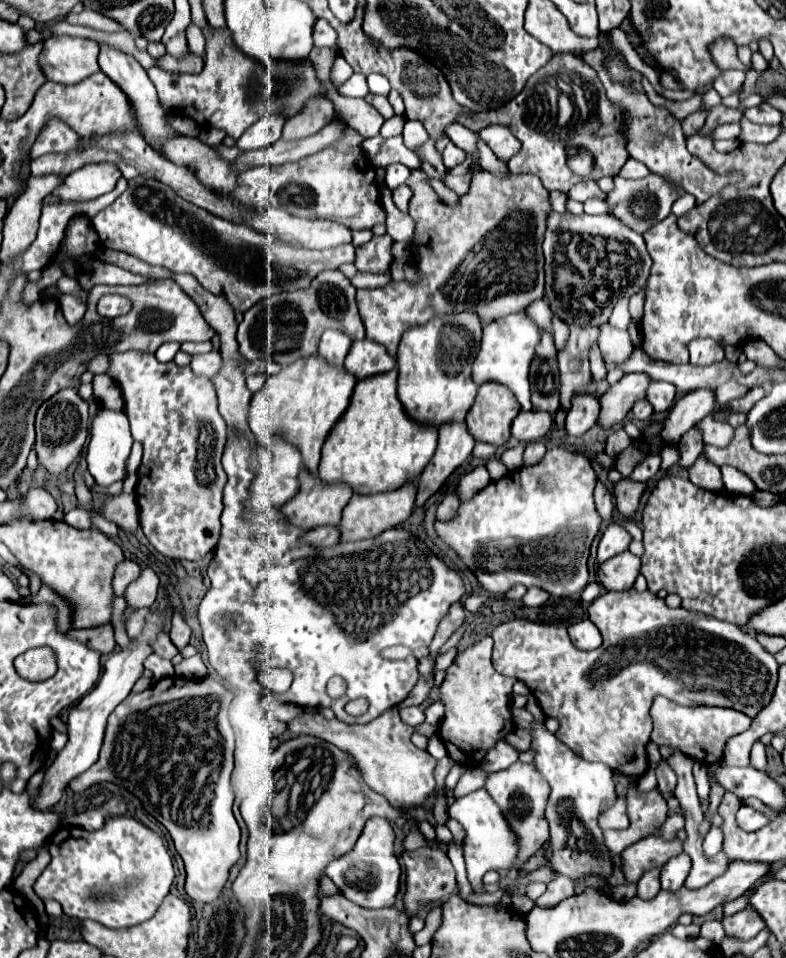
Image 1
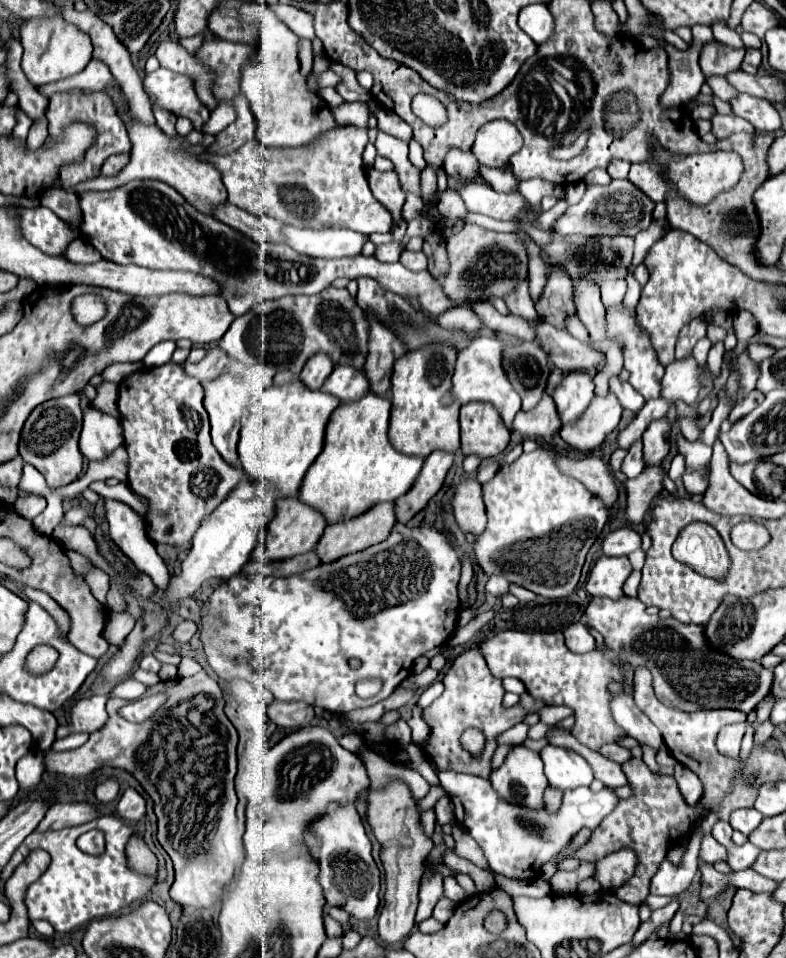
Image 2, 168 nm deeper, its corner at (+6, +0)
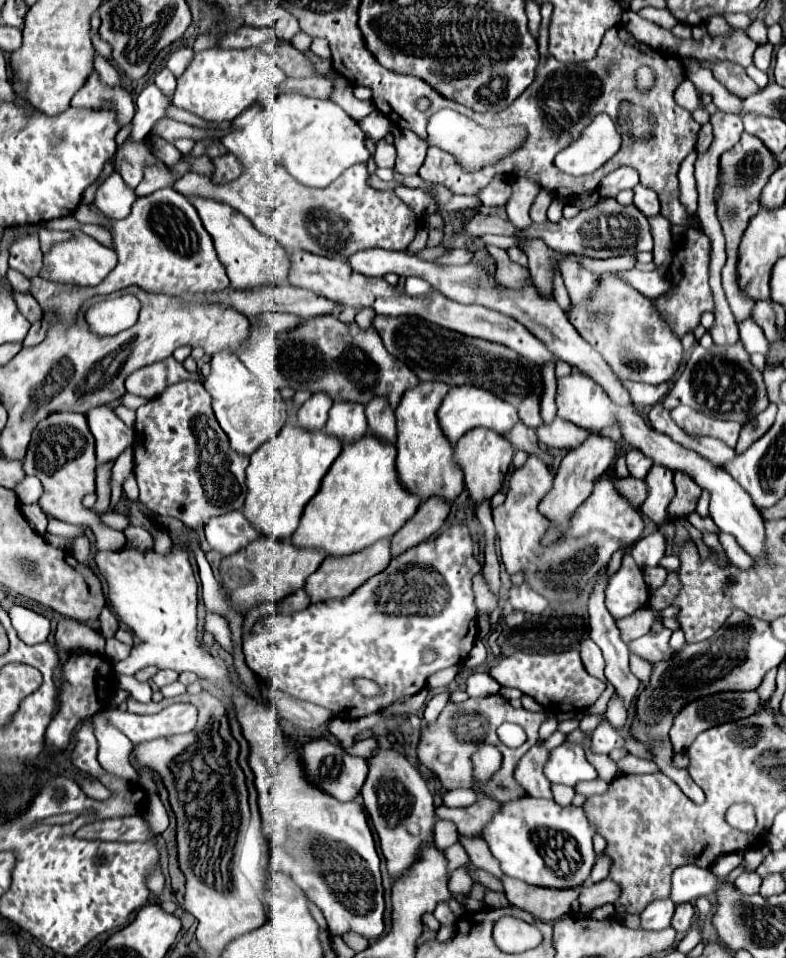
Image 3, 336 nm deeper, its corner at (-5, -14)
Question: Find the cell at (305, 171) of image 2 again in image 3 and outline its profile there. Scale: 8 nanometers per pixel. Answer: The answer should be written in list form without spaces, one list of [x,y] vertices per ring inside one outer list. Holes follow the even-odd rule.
[[[254,164],[242,172],[240,178],[222,186],[214,186],[208,176],[188,172],[174,184],[174,190],[186,198],[204,196],[228,204],[244,214],[256,230],[284,248],[306,250],[340,260],[366,248],[406,250],[418,234],[420,218],[394,192],[374,190],[366,180],[366,164],[354,164],[328,188],[308,188],[296,182],[282,166],[266,168],[264,164]]]

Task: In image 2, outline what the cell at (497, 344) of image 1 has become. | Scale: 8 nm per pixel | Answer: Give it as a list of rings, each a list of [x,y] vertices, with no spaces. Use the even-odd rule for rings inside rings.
[[[487,336],[475,338],[457,356],[457,366],[455,366],[455,374],[453,374],[453,390],[451,392],[461,404],[467,404],[467,402],[473,402],[473,400],[491,402],[499,410],[505,426],[511,430],[513,416],[521,408],[521,398],[519,398],[519,394],[515,392],[515,388],[511,386],[511,382],[505,374],[503,348],[505,346],[501,342],[497,342],[497,338],[487,338]]]

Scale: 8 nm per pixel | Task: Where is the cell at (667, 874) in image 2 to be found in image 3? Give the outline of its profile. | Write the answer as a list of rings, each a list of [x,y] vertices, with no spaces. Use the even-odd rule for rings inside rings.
[[[670,898],[656,900],[644,908],[640,914],[640,930],[664,930],[670,926],[670,918],[674,914],[674,904]]]

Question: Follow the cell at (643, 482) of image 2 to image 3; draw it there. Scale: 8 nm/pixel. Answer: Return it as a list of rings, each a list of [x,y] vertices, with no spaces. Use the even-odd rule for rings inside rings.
[[[674,470],[674,484],[676,484],[676,496],[672,500],[670,512],[678,516],[692,514],[696,510],[702,488],[696,486],[696,482],[692,482],[692,478],[688,478],[688,474],[684,474],[682,470]]]

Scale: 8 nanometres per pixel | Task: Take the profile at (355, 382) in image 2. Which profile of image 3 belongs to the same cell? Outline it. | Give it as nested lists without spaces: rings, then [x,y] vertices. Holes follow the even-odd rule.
[[[336,402],[330,408],[330,416],[324,430],[326,434],[334,434],[336,438],[340,438],[340,442],[344,444],[360,440],[368,430],[364,406],[352,402]]]

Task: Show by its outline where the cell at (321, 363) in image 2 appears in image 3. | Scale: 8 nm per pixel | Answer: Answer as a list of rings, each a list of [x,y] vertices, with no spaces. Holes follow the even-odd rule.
[[[314,394],[306,404],[300,406],[296,414],[296,424],[304,430],[322,430],[328,420],[328,410],[332,400],[326,394]]]

